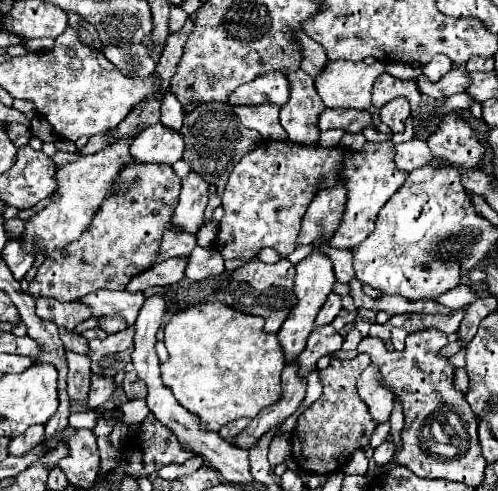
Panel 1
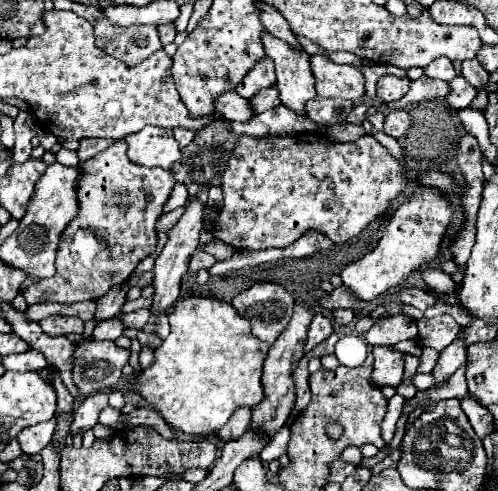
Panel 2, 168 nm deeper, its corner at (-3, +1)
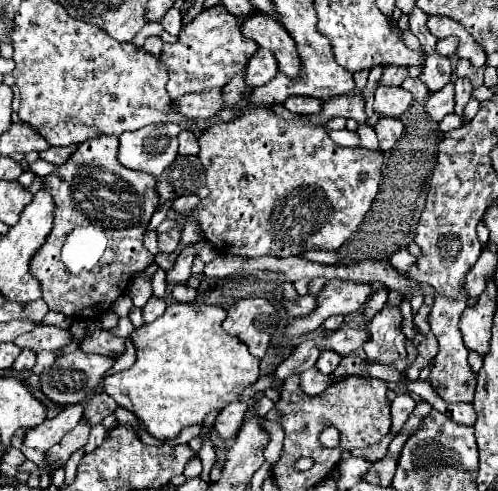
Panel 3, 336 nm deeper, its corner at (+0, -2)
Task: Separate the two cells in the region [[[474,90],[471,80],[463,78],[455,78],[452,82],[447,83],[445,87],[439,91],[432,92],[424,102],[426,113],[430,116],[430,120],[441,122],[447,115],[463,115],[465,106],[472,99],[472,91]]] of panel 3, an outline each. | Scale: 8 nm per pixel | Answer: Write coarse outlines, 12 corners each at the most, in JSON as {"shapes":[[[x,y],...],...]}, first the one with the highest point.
{"shapes":[[[455,78],[454,112],[463,115],[472,99],[471,80]],[[454,82],[424,102],[430,120],[454,113]]]}

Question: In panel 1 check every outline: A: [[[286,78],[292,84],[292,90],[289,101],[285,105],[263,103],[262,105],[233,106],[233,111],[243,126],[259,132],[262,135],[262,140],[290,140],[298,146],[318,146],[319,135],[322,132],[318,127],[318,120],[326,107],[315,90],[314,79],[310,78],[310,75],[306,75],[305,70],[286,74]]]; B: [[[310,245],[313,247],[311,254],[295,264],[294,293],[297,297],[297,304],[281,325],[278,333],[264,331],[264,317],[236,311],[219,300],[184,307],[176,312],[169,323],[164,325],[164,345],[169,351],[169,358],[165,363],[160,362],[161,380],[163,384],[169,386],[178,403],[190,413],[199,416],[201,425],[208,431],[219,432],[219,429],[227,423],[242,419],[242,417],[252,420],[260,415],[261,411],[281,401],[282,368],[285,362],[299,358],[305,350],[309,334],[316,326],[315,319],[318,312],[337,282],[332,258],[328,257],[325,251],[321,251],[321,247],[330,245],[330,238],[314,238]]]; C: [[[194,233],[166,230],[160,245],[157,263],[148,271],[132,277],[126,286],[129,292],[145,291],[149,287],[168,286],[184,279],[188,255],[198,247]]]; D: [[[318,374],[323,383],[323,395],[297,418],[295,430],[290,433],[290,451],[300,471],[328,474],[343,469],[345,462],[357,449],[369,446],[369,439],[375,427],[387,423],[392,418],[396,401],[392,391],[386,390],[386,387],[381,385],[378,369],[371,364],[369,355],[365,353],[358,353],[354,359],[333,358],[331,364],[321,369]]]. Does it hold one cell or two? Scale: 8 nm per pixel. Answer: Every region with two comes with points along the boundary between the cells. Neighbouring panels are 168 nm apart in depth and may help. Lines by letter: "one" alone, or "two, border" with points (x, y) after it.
A: two, border (281, 106), (278, 116), (279, 122), (288, 139)
B: two, border (278, 333), (278, 341), (286, 361)
C: two, border (187, 258), (183, 255), (171, 256), (157, 262)
D: two, border (370, 363), (356, 379), (355, 388), (358, 396), (368, 408), (369, 416), (376, 425)

